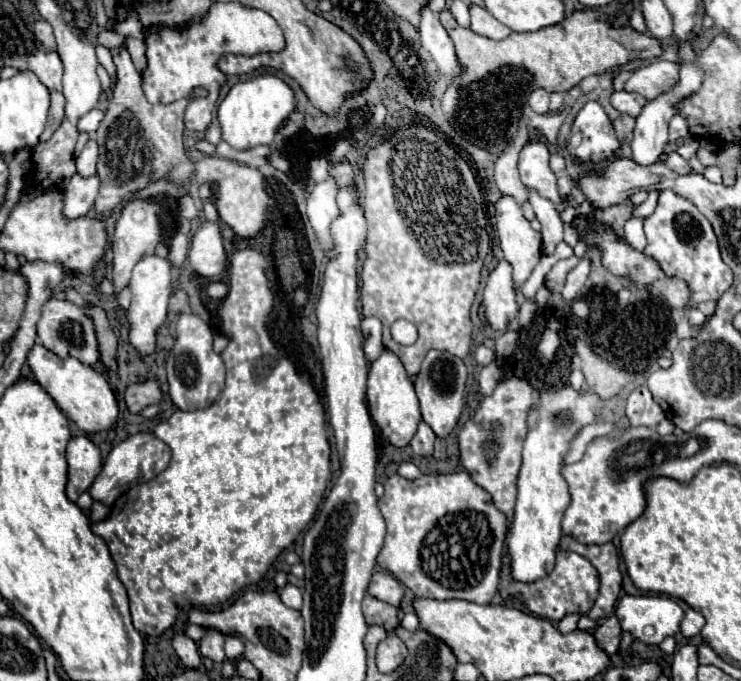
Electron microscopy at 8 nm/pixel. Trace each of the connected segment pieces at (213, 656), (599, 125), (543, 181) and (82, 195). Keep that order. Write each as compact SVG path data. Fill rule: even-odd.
M208 630L198 646L204 658L210 658L212 662L224 662L224 634L218 630Z
M586 102L578 112L566 140L566 148L576 164L600 164L620 150L616 130L598 102Z
M528 142L520 152L520 178L526 188L536 190L542 198L548 198L554 202L556 210L562 212L566 208L564 198L558 194L556 176L548 166L548 148L544 142Z
M78 174L72 176L70 184L64 188L64 218L72 220L86 216L94 206L98 186L100 186L98 176L90 178L82 178Z

